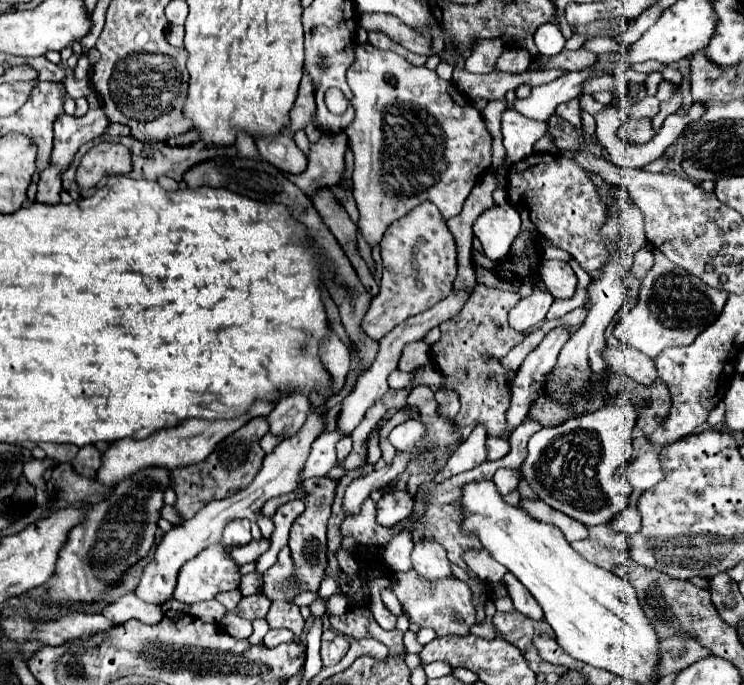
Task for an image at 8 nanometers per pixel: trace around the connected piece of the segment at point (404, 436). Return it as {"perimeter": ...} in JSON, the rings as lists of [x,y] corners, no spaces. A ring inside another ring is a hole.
{"perimeter":[[[408,419],[406,423],[402,423],[394,427],[390,432],[388,439],[396,451],[414,451],[416,443],[424,437],[424,427],[420,421]]]}

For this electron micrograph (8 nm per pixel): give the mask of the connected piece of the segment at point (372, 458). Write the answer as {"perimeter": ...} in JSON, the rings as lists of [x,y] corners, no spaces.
{"perimeter":[[[376,427],[371,433],[370,433],[370,440],[368,444],[368,456],[367,456],[367,463],[368,464],[376,464],[378,460],[382,456],[382,452],[379,446],[379,429]]]}

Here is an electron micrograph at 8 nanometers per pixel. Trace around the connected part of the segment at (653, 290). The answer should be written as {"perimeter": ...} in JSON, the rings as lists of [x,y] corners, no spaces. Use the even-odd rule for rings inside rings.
{"perimeter":[[[654,249],[654,265],[642,277],[638,303],[616,325],[614,335],[622,343],[636,347],[638,351],[654,359],[666,347],[692,343],[700,331],[704,331],[706,327],[710,327],[710,323],[714,323],[714,319],[718,319],[722,307],[726,305],[726,299],[726,291],[714,291],[712,287],[706,287],[706,283],[702,283],[698,277],[670,263],[670,259],[662,255],[662,251]]]}

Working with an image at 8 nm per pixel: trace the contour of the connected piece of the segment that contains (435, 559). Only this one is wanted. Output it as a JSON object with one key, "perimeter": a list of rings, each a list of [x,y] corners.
{"perimeter":[[[418,539],[412,551],[414,569],[426,579],[446,579],[452,575],[446,549],[434,539]]]}

